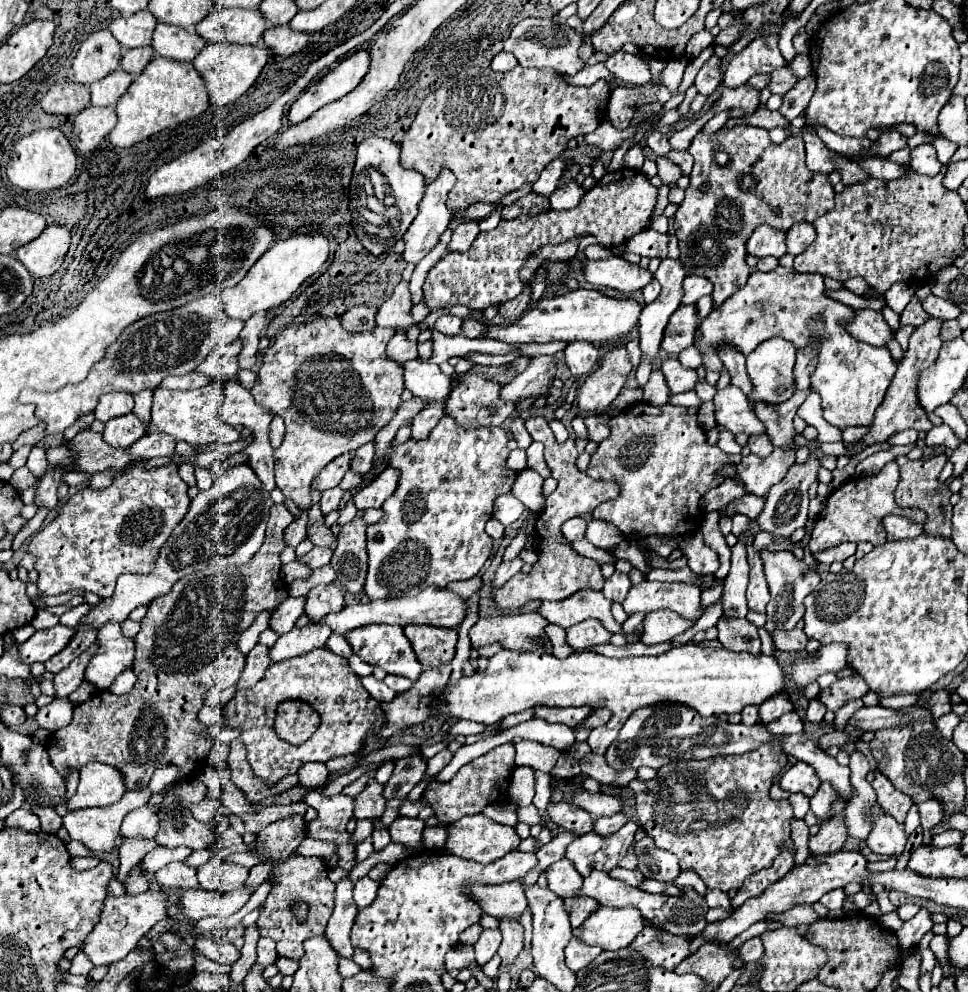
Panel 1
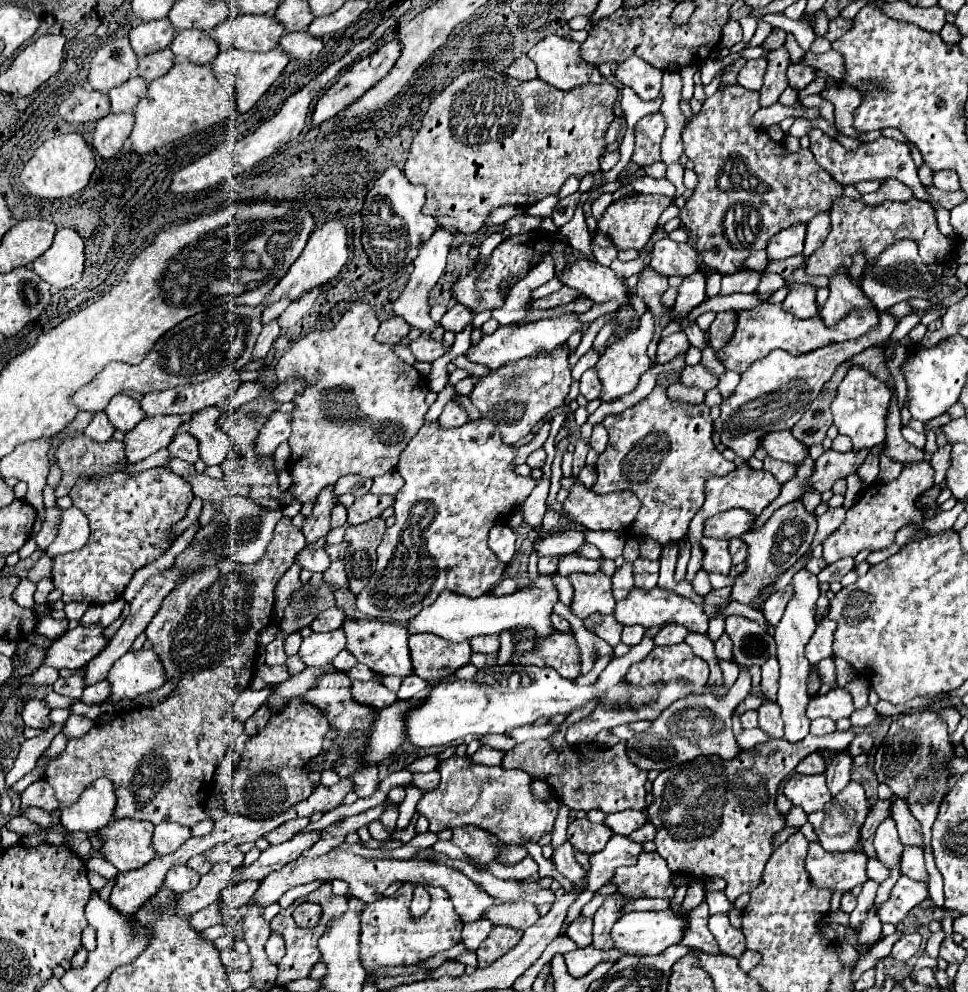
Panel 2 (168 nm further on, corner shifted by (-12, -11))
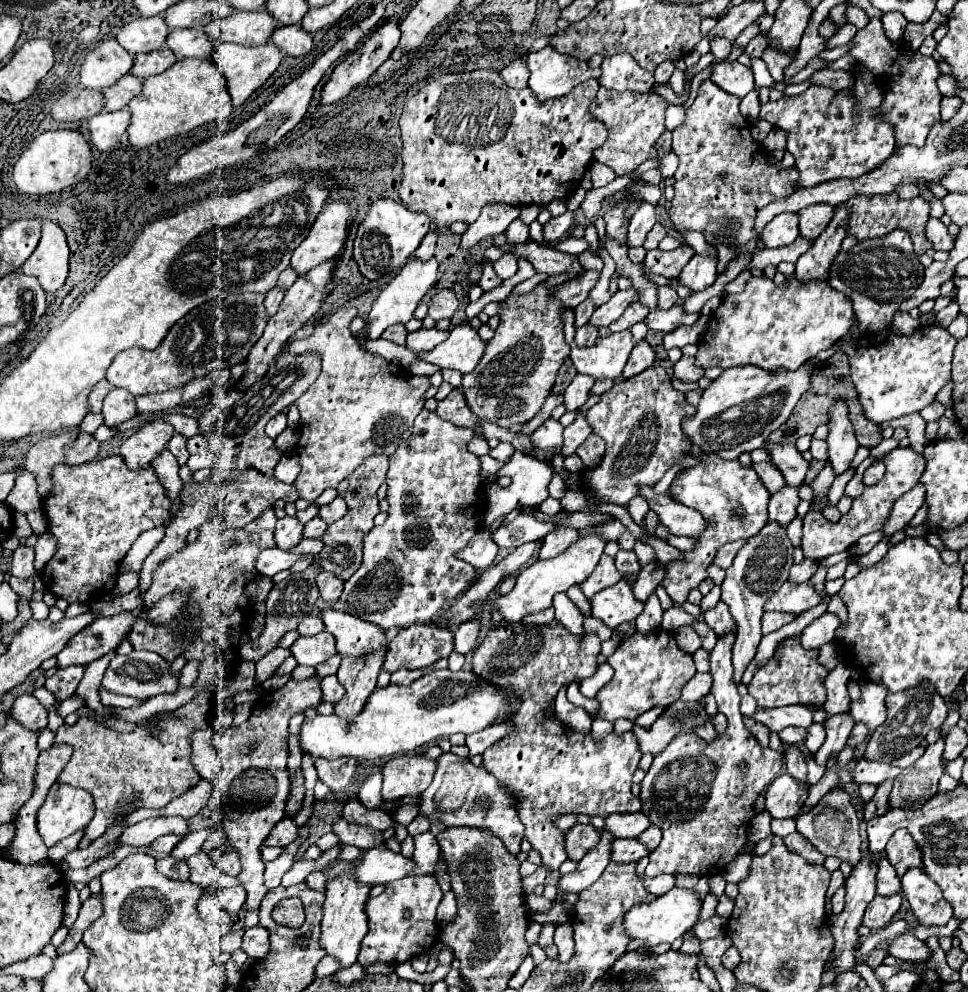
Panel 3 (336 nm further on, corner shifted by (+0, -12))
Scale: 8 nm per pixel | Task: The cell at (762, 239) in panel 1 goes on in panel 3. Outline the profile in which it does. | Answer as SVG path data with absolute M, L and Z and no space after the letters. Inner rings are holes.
M781 214L771 220L765 228L761 240L767 248L779 248L791 244L799 236L799 218L797 214Z

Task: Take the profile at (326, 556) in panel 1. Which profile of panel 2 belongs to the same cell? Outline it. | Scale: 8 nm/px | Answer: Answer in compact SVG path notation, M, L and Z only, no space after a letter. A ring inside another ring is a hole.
M303 549L297 555L297 561L301 567L313 571L313 573L325 573L329 569L329 555L325 553L325 549Z

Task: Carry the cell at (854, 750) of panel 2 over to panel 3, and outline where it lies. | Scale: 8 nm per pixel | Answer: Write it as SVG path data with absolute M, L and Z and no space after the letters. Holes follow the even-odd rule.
M855 724L853 730L851 730L851 734L849 734L847 744L849 746L859 746L867 738L867 734L869 734L869 728L865 724Z

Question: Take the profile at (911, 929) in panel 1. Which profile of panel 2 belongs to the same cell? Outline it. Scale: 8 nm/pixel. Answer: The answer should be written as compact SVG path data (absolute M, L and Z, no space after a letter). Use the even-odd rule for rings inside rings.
M909 933L893 945L891 957L905 963L905 961L909 961L911 957L915 957L919 953L919 947L921 947L921 935L919 933Z

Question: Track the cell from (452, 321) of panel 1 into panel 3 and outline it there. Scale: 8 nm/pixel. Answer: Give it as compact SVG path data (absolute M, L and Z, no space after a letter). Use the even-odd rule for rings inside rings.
M443 288L433 296L433 300L429 304L429 316L433 320L451 318L453 312L457 310L457 306L459 306L459 300L457 300L455 290L453 288Z

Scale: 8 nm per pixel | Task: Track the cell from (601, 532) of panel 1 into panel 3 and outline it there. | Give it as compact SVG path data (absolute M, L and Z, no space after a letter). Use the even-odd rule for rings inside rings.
M557 526L553 532L549 532L543 538L543 544L541 544L541 550L539 550L539 558L545 560L545 558L553 558L553 556L561 554L577 538L579 538L579 530L575 530L571 526Z

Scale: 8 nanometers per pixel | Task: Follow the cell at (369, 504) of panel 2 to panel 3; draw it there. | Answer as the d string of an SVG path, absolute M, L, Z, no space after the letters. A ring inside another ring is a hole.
M337 496L331 504L319 506L319 518L325 520L327 524L337 522L341 516L345 516L345 500L341 496Z

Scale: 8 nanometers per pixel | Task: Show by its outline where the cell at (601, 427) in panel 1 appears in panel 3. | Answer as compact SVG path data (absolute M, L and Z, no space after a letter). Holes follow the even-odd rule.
M589 434L589 438L575 450L575 454L583 460L583 466L587 470L593 470L601 464L601 458L605 454L605 440L601 436Z

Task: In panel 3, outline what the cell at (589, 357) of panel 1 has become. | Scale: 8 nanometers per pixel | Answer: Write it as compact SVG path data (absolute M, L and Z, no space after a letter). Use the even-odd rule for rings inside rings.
M577 374L573 378L573 382L567 386L565 390L565 408L567 410L579 410L587 398L591 396L591 386L595 384L595 378L593 376L585 376L585 374Z

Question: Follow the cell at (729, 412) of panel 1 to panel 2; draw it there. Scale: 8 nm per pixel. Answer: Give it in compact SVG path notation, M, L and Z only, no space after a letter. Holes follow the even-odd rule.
M773 431L773 433L763 435L759 441L761 441L761 447L765 449L765 453L779 461L797 465L799 459L807 455L807 445L801 443L799 439L795 439L791 435L791 431Z

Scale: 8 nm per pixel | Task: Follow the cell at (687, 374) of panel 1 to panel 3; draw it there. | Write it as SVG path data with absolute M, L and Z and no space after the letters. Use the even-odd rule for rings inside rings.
M683 356L675 366L673 366L673 374L675 378L679 378L681 382L697 382L705 370L695 366L695 358L693 356Z

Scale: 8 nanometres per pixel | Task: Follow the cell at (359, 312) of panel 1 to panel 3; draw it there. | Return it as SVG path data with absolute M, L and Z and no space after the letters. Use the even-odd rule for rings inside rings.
M397 324L397 326L387 328L387 330L383 332L383 338L385 338L385 340L395 342L395 344L399 344L399 346L405 346L405 336L407 336L407 330L405 330L403 324Z

